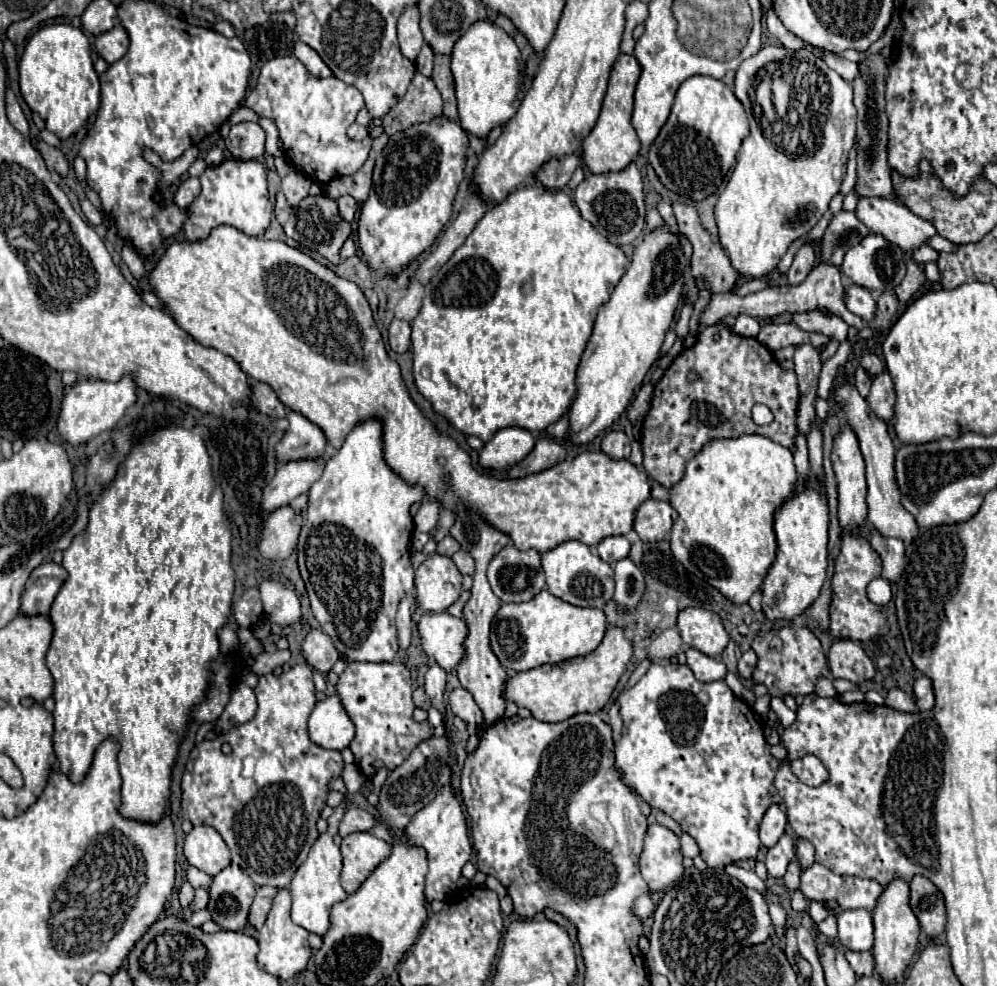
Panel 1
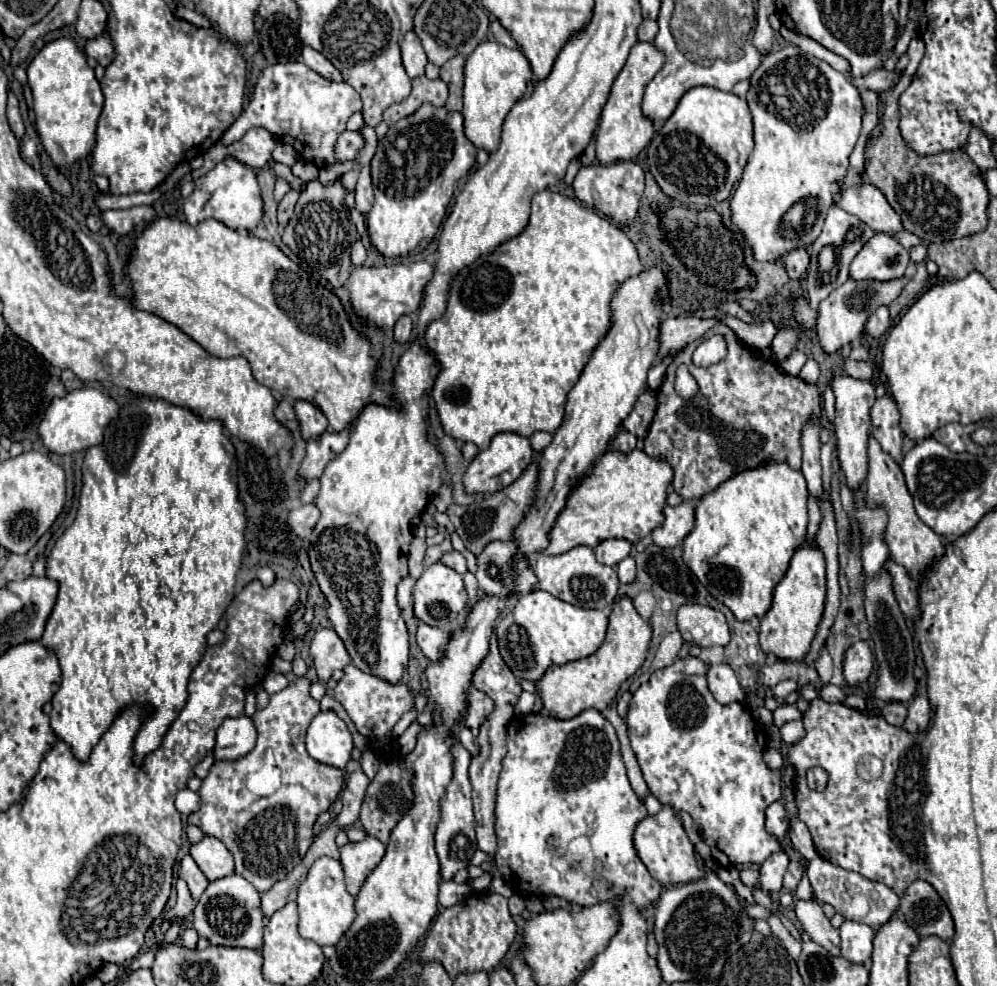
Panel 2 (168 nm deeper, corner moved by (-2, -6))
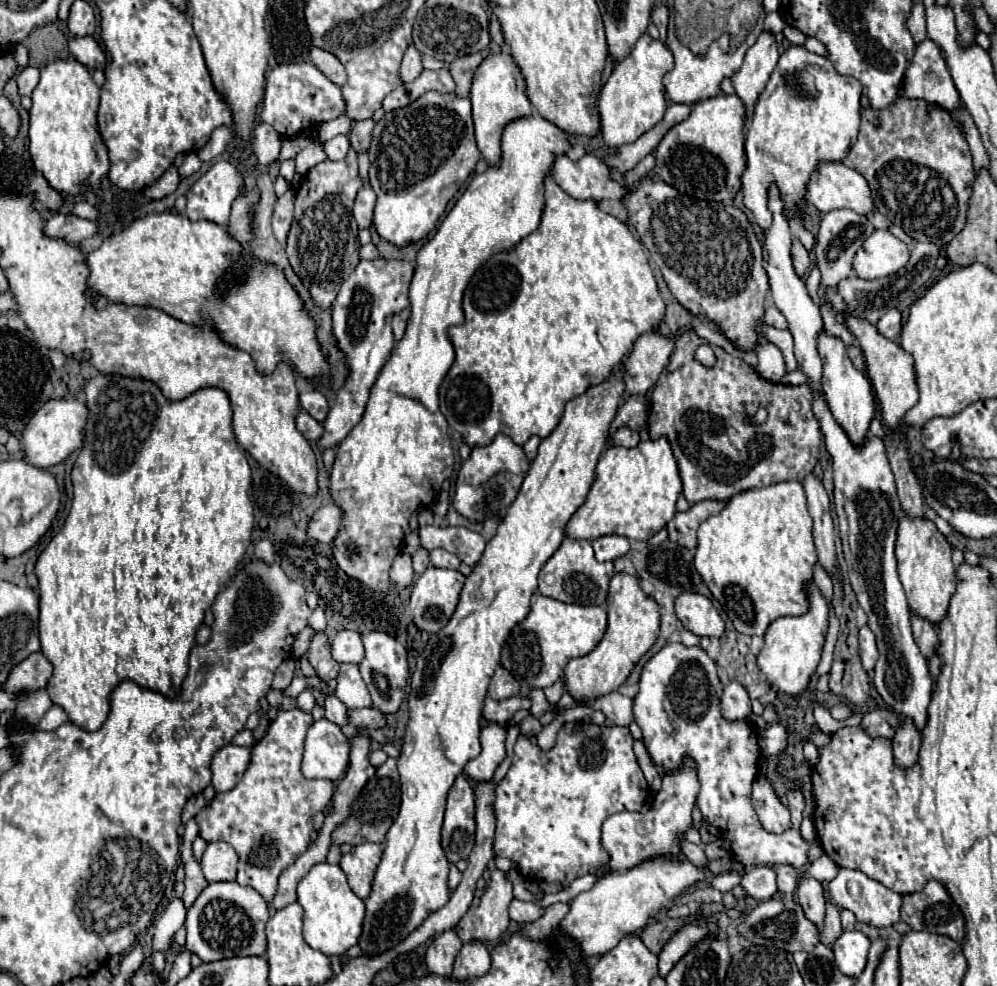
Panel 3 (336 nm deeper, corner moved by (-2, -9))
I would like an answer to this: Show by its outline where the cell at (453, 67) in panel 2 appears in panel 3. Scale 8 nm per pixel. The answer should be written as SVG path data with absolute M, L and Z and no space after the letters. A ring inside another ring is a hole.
M474 53L474 55L458 57L456 61L450 63L450 75L456 83L456 95L458 97L468 97L470 83L472 83L472 73L476 71L476 65L480 65L482 59L484 59L482 53Z

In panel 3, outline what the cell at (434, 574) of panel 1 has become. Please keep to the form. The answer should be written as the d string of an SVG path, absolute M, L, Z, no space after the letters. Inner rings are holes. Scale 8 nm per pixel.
M428 567L414 583L412 587L412 597L410 597L410 611L414 625L422 631L428 633L438 633L454 615L458 599L460 599L460 589L464 587L466 577L460 571L452 569L440 569L440 567Z

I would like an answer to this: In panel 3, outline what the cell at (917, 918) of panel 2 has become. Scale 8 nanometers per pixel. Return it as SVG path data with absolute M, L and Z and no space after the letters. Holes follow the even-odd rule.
M928 881L920 893L904 895L902 921L912 931L948 935L958 943L964 939L964 917L938 881Z

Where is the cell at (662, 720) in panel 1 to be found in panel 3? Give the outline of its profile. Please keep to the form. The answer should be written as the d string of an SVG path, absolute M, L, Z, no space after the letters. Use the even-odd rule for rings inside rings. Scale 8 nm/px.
M668 643L662 647L642 669L640 675L640 691L634 697L634 721L642 729L644 745L652 757L652 763L664 773L674 775L684 757L692 759L696 765L696 775L700 781L700 793L696 799L696 807L700 809L706 823L720 831L720 837L730 845L736 861L746 869L756 865L794 865L804 867L808 863L808 843L800 837L798 829L788 829L780 835L768 833L752 807L752 783L758 775L758 731L748 721L730 721L720 713L720 693L722 683L716 675L716 663L702 651L700 647L684 647L682 643Z

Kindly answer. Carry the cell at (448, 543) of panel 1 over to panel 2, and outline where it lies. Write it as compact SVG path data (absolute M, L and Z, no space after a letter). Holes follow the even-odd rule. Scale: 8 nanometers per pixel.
M446 538L446 540L444 540L442 544L438 544L438 546L428 546L428 548L426 548L426 556L424 556L422 564L424 564L424 566L434 564L434 562L438 562L438 560L440 560L440 556L442 556L444 552L450 552L450 550L452 550L450 538Z

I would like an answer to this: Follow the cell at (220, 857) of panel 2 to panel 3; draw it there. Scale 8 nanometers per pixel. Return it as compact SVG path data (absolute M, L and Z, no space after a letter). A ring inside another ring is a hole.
M222 841L208 843L208 847L202 855L202 861L200 861L208 883L234 881L236 879L236 863L238 863L236 851L228 843L222 843Z

